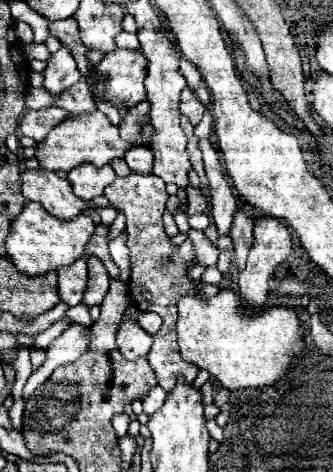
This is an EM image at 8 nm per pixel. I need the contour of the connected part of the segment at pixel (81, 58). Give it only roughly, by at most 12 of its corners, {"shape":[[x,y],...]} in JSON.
{"shape":[[76,18],[50,22],[50,36],[72,50],[80,72],[88,78],[92,64],[80,42]]}

